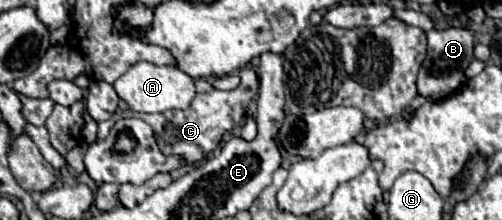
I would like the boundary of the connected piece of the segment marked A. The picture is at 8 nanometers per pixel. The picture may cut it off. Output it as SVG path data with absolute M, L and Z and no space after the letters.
M140 61L132 65L126 73L128 77L118 77L114 81L114 89L118 97L132 109L142 113L162 113L168 109L186 109L190 101L194 99L194 79L186 73L182 73L178 67L170 65L154 65L148 61Z

